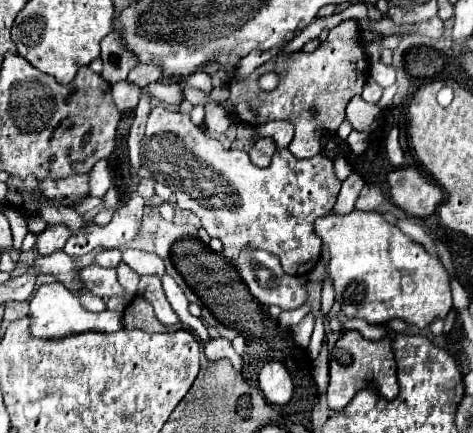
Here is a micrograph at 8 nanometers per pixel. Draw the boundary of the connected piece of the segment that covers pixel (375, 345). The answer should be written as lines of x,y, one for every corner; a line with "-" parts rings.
345,332
337,340
329,360
329,388
327,388
329,408
335,412
343,410
363,386
375,390
385,400
397,398
399,384
397,384
397,366
395,366
391,336
385,336
381,340
367,340
359,332

